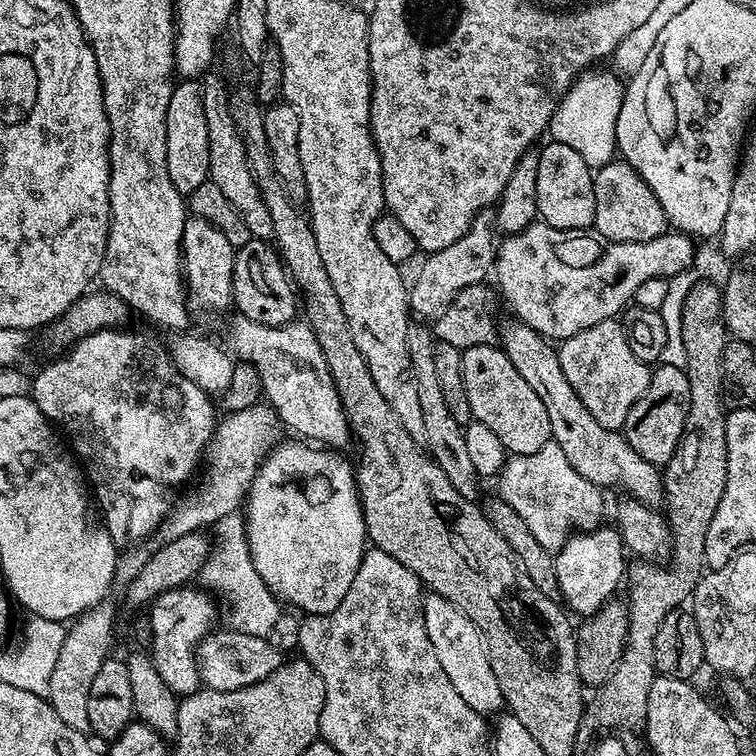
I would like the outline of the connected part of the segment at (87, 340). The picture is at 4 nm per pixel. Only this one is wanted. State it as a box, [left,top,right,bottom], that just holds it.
[30,327,218,536]

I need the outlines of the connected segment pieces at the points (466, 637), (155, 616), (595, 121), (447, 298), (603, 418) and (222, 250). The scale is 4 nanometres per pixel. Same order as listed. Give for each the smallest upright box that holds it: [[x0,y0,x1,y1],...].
[[424,594,505,716],[150,586,216,698],[547,70,625,170],[408,210,497,322],[558,318,652,429],[182,215,236,312]]

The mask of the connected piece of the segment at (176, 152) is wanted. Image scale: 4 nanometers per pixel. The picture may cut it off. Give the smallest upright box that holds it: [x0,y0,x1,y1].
[166,79,210,194]

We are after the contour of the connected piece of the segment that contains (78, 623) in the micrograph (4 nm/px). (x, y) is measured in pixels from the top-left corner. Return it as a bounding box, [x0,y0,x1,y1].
[48,598,116,733]

